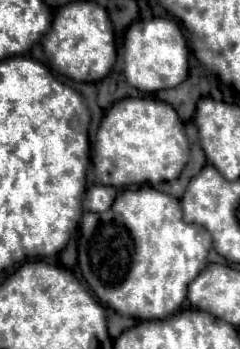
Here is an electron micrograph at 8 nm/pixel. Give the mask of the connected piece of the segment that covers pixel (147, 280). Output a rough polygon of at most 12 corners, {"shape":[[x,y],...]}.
{"shape":[[122,190],[82,216],[78,266],[138,320],[180,308],[212,236],[176,198]]}

